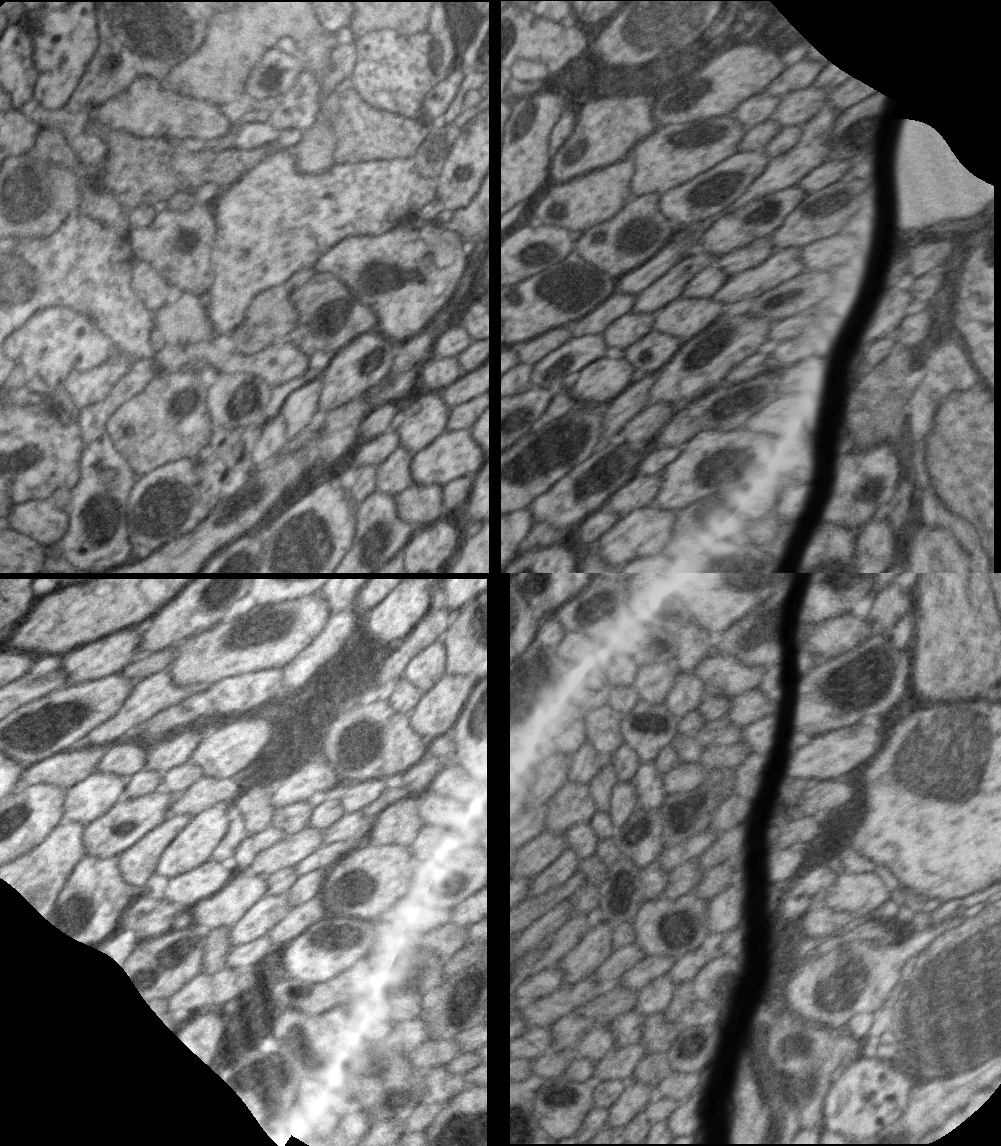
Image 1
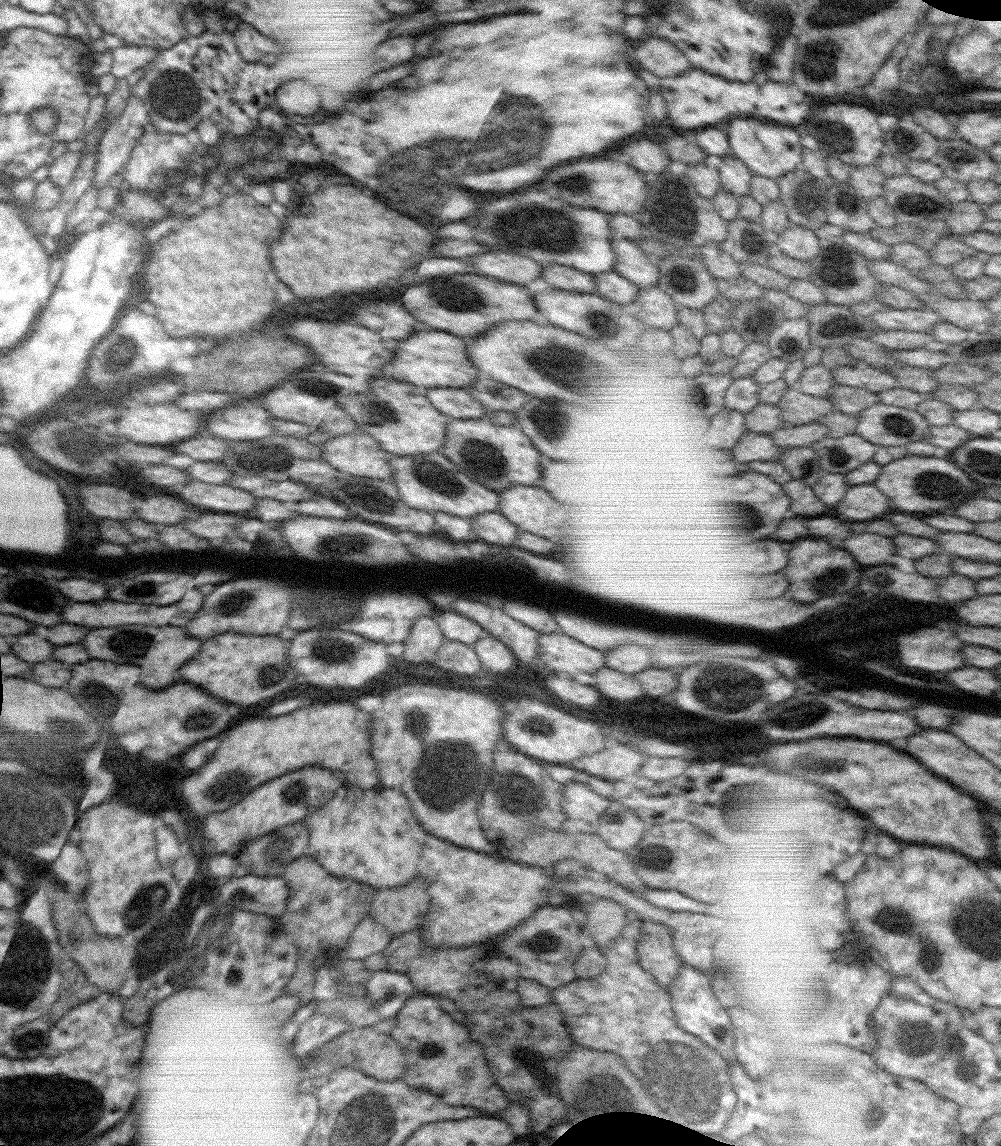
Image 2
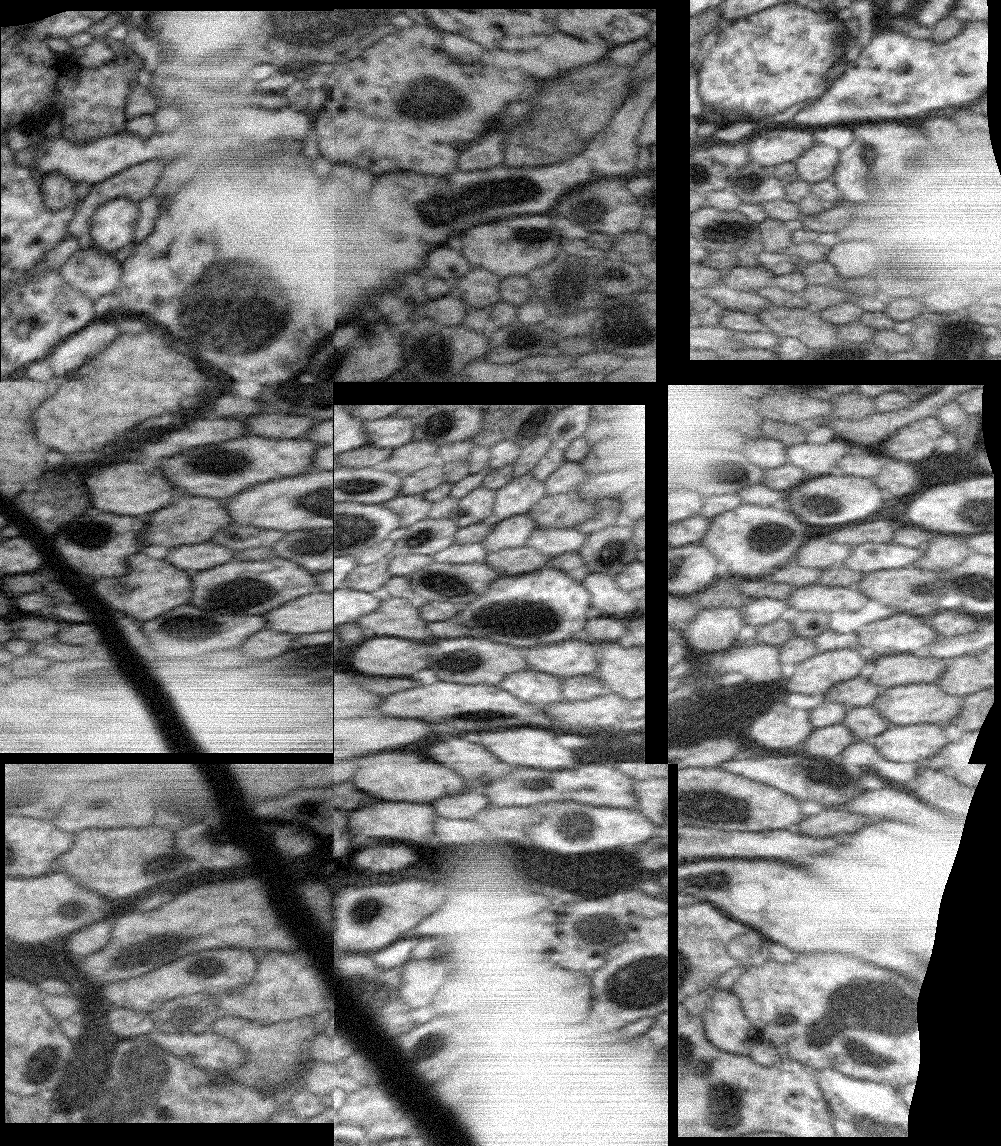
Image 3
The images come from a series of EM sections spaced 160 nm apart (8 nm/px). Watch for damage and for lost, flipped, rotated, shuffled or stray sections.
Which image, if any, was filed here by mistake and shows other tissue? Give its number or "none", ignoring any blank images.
none

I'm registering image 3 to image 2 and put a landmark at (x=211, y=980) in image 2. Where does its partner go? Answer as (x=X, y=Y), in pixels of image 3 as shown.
(x=137, y=1114)

